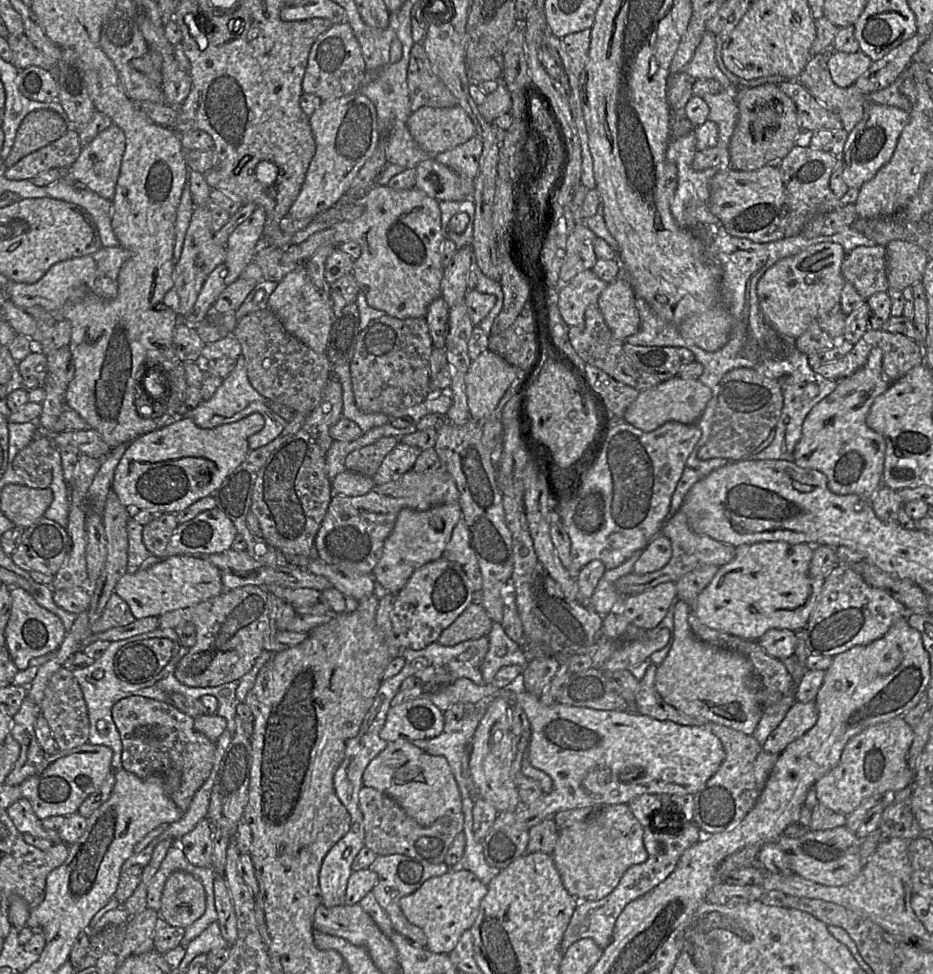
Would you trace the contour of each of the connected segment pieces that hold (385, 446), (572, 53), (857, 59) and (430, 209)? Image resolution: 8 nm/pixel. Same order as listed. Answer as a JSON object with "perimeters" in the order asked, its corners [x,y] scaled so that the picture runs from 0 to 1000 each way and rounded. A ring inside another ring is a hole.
{"perimeters":[[[[413,449],[376,464],[370,472],[371,482],[399,491],[414,467],[427,458],[429,453],[424,449]]],[[[632,30],[609,35],[601,39],[606,52],[611,59],[612,67],[609,71],[612,95],[620,102],[620,82],[623,71],[630,62],[633,34]]],[[[893,51],[886,68],[894,85],[899,89],[911,89],[936,65],[924,52],[908,54]]],[[[402,190],[389,204],[389,213],[390,218],[384,225],[364,227],[322,251],[303,256],[304,267],[327,271],[343,253],[382,248],[387,254],[387,262],[379,267],[376,281],[394,313],[422,326],[454,325],[474,298],[473,254],[478,240],[473,230],[471,206],[445,192],[422,195]]]]}

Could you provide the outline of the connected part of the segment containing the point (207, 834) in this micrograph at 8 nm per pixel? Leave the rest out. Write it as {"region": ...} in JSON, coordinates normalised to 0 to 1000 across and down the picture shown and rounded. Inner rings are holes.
{"region":[[[220,839],[192,862],[195,874],[202,883],[211,890],[228,887],[228,849]]]}

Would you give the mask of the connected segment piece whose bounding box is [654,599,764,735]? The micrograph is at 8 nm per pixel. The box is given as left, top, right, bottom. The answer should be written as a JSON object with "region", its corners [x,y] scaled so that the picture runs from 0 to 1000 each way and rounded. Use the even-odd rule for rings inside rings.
{"region":[[[725,615],[720,626],[720,656],[715,674],[703,685],[703,709],[715,723],[732,733],[805,755],[819,728],[812,720],[808,687],[804,679],[794,671],[747,656],[737,640],[740,621],[735,618]]]}

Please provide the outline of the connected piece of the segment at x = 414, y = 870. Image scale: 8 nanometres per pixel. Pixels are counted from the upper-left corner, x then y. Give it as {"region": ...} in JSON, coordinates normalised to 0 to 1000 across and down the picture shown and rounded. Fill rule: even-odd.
{"region":[[[421,877],[413,879],[406,878],[394,892],[402,895],[406,900],[405,907],[399,913],[399,917],[406,929],[417,940],[422,956],[427,957],[446,970],[457,972],[458,962],[456,958],[451,953],[437,946],[430,934],[429,924],[432,921],[444,917],[458,903],[483,894],[482,890],[476,885],[472,887],[463,887],[457,884],[439,881],[435,878]]]}

